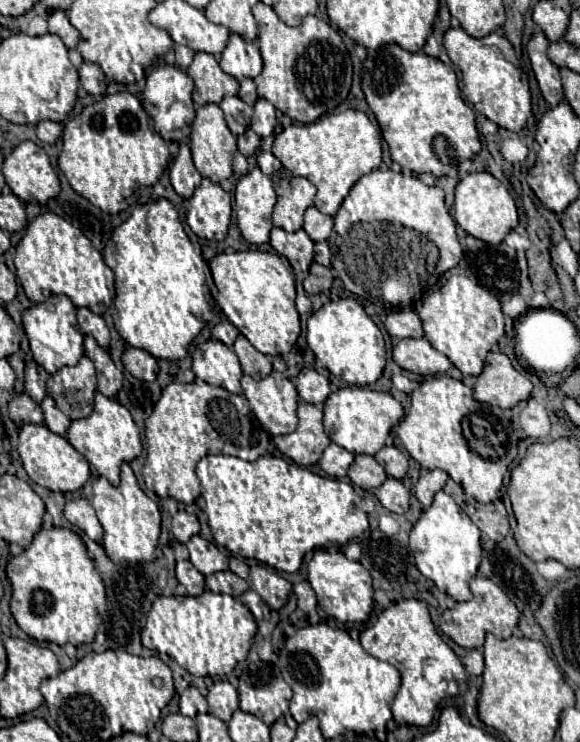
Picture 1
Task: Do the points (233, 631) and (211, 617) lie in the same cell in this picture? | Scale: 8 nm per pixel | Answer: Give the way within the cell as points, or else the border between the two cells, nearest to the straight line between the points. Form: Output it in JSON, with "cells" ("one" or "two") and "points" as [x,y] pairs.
{"cells":"one","points":[[221,629]]}

